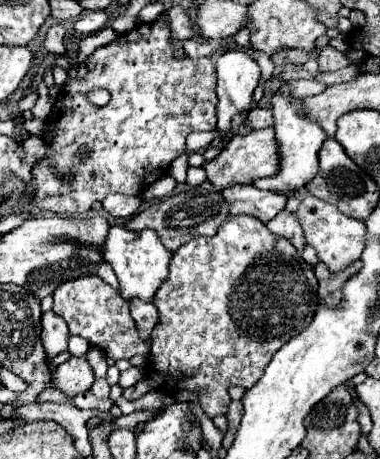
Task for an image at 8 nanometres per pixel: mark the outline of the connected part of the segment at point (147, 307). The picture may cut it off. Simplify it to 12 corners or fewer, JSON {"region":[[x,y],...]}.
{"region":[[130,302],[130,314],[144,342],[150,342],[158,310],[154,302]]}

